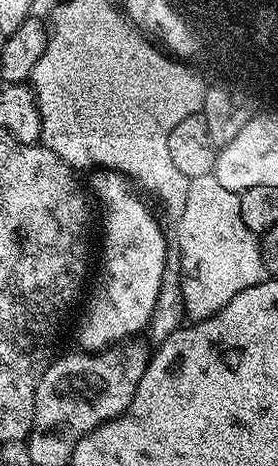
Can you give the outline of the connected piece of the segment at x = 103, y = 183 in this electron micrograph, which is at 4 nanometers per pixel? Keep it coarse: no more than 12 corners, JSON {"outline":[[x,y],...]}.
{"outline":[[113,170],[101,202],[101,280],[76,346],[100,353],[148,328],[163,281],[162,220]]}

